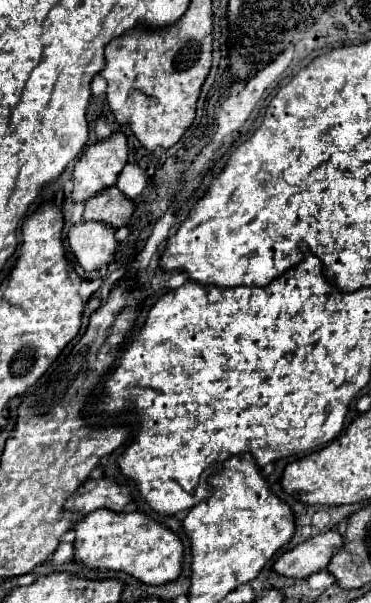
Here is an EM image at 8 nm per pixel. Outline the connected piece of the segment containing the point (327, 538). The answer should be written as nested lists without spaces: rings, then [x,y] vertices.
[[[337,529],[319,533],[297,547],[285,551],[273,565],[273,569],[287,577],[309,577],[319,569],[327,569],[331,557],[343,549],[343,535]]]

